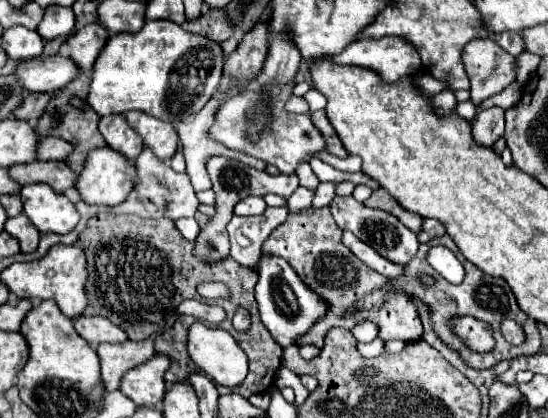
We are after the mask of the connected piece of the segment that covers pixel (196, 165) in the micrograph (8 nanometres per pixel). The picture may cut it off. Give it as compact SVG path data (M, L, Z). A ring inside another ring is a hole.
M214 94L212 100L204 106L204 110L200 110L190 122L180 124L178 128L178 136L180 136L180 144L184 148L184 156L186 156L186 172L192 180L192 186L196 192L200 190L209 190L212 188L208 172L206 172L206 162L210 156L228 156L228 158L236 158L240 162L246 162L248 166L254 168L264 168L262 160L256 160L244 152L236 152L230 148L224 148L224 144L218 144L214 140L210 140L206 136L210 124L214 122L214 114L218 108L218 102L222 100L220 94Z

